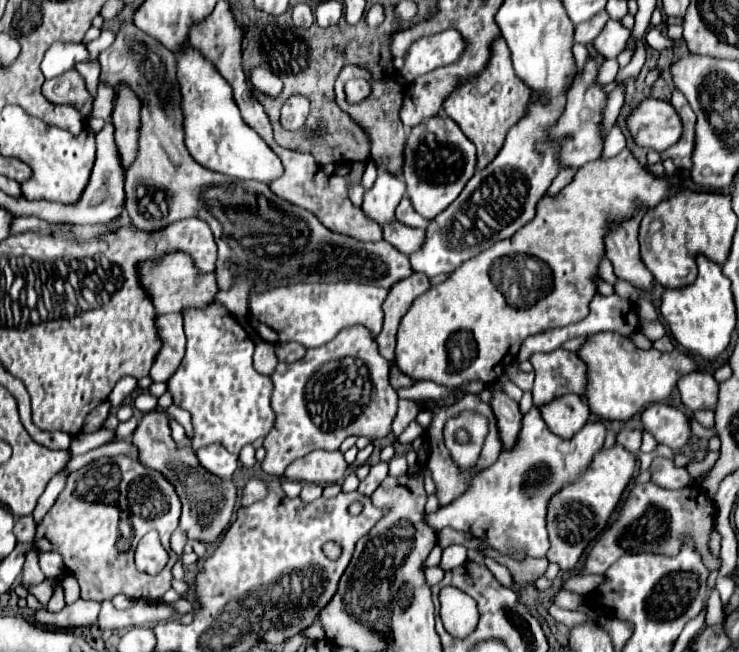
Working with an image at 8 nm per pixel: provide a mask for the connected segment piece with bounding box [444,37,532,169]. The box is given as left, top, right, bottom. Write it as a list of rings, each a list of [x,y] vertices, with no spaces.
[[[500,37],[498,41],[494,41],[492,49],[494,49],[494,57],[490,59],[490,65],[484,69],[484,73],[474,77],[474,81],[466,81],[466,85],[462,85],[458,93],[452,93],[444,105],[444,113],[476,145],[478,169],[484,169],[498,155],[498,151],[504,145],[506,133],[514,123],[518,123],[518,119],[524,115],[526,105],[532,99],[532,91],[514,73],[506,41]]]

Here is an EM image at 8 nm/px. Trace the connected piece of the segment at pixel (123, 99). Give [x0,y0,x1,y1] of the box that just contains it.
[112,83,140,173]

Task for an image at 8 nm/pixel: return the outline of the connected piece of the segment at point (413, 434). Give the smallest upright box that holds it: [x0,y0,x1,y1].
[398,421,424,445]

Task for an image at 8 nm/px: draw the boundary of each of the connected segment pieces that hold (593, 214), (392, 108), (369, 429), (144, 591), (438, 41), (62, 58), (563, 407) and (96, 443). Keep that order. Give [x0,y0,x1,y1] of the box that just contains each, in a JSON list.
[[396,149,670,387],[334,65,406,175],[262,325,398,475],[36,455,180,601],[400,29,466,81],[44,43,88,77],[540,395,590,439],[70,429,114,455]]

